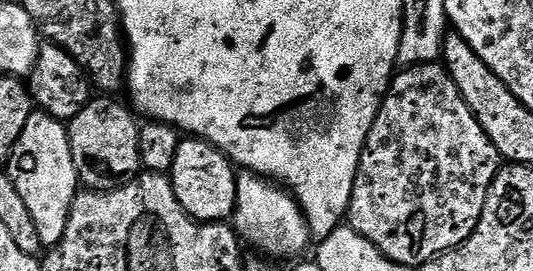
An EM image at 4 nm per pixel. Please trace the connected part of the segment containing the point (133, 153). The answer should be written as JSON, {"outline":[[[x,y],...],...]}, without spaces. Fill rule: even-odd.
{"outline":[[[94,98],[86,104],[84,110],[70,120],[67,125],[69,144],[72,150],[73,165],[78,172],[79,183],[88,190],[109,190],[134,180],[141,173],[139,158],[139,121],[131,112],[112,98]]]}

